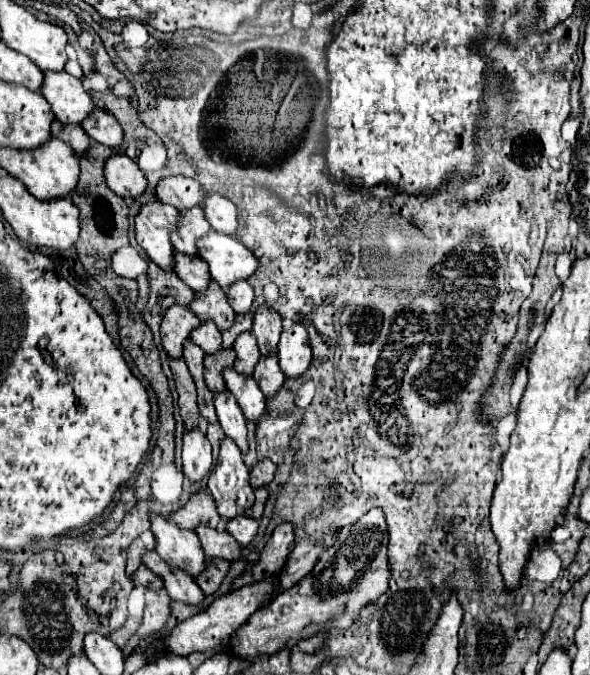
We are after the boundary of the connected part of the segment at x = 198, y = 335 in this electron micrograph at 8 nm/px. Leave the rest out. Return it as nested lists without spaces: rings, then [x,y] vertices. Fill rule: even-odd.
[[[204,322],[190,334],[190,340],[198,344],[206,354],[218,354],[222,350],[222,336],[214,322]]]

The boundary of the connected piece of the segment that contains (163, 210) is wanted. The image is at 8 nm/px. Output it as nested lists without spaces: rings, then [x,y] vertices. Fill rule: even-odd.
[[[162,202],[146,204],[136,216],[136,242],[144,248],[148,258],[164,266],[164,270],[172,270],[176,262],[170,234],[180,228],[180,222],[180,212]]]

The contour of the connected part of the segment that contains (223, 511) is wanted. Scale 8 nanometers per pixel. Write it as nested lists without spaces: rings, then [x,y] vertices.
[[[226,438],[220,446],[218,462],[208,478],[208,490],[214,496],[220,516],[228,520],[242,516],[254,504],[254,488],[250,486],[248,466],[230,438]]]

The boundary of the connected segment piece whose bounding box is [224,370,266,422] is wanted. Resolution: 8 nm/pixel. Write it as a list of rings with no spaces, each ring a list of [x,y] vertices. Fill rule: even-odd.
[[[224,370],[224,380],[244,416],[252,422],[260,422],[260,418],[266,416],[266,396],[260,392],[256,380],[252,376],[242,376],[236,370]]]

